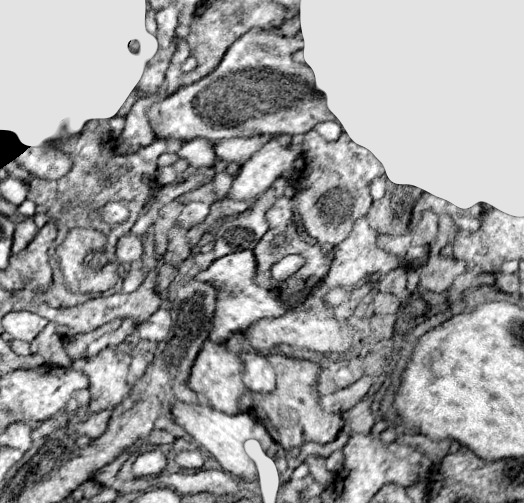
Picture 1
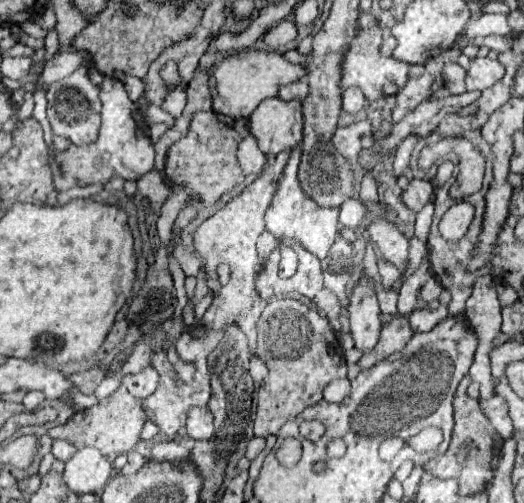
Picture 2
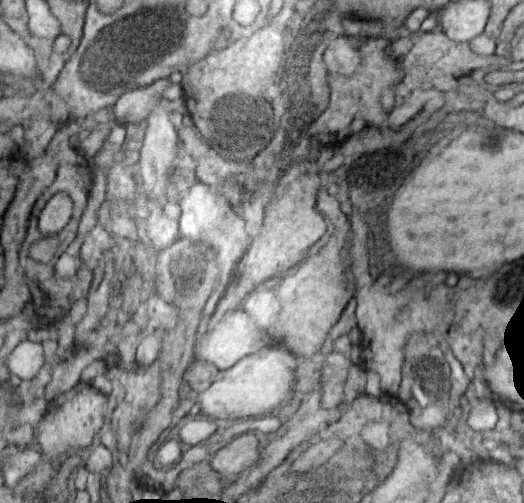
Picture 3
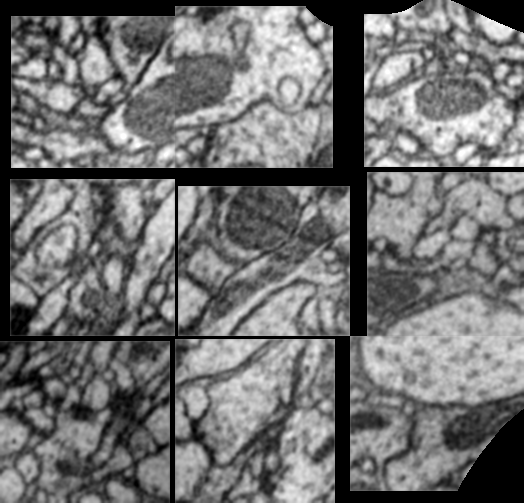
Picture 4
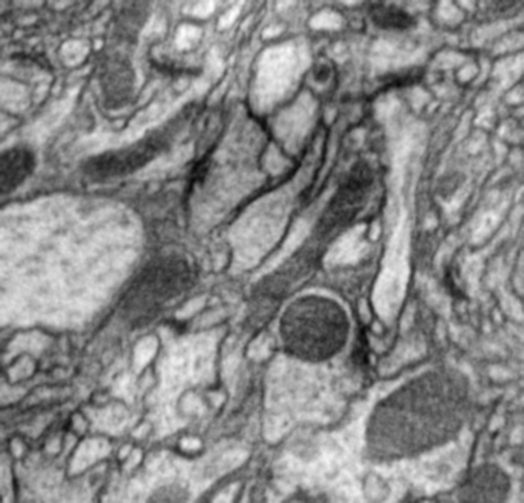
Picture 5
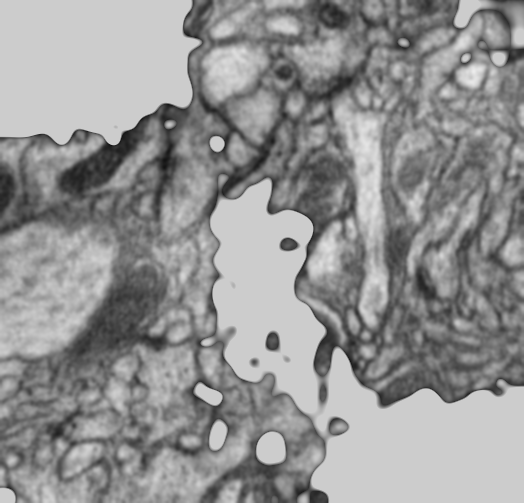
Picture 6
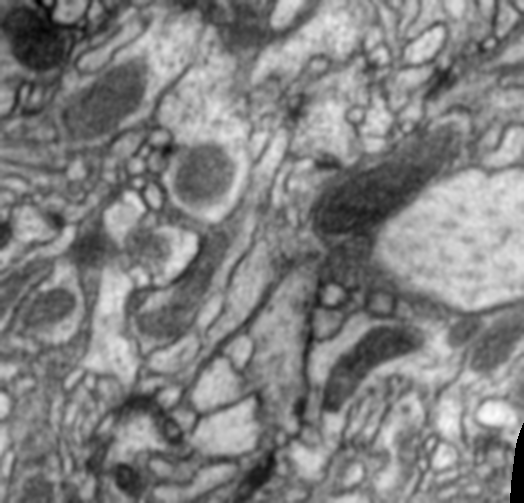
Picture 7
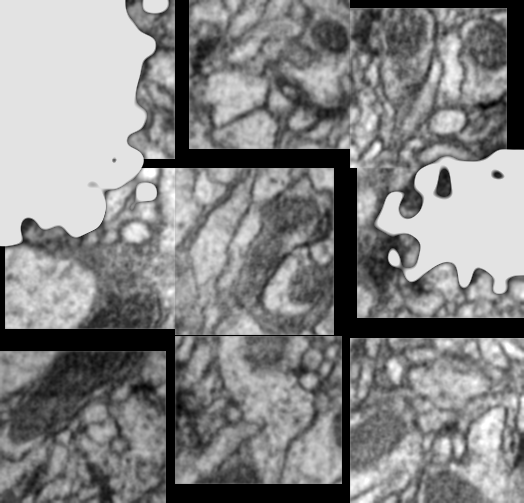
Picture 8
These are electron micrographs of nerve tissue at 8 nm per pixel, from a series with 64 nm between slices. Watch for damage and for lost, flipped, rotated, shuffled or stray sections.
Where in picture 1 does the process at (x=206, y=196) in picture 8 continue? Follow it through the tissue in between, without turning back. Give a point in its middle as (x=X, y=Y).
(x=260, y=373)

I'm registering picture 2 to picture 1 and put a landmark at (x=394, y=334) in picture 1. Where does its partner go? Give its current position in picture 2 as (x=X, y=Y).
(x=167, y=271)

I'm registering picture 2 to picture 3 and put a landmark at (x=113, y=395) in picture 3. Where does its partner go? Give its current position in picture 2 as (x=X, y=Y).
(x=384, y=57)

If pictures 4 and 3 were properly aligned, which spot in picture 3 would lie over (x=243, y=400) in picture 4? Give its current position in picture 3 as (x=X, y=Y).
(x=315, y=290)

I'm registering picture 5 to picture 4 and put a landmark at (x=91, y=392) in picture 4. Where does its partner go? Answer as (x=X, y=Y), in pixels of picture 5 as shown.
(x=400, y=102)

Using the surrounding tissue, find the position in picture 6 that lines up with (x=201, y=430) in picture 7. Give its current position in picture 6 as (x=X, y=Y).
(x=250, y=69)

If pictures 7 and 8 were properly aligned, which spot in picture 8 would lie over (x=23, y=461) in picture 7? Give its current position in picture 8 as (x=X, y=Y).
(x=419, y=73)

